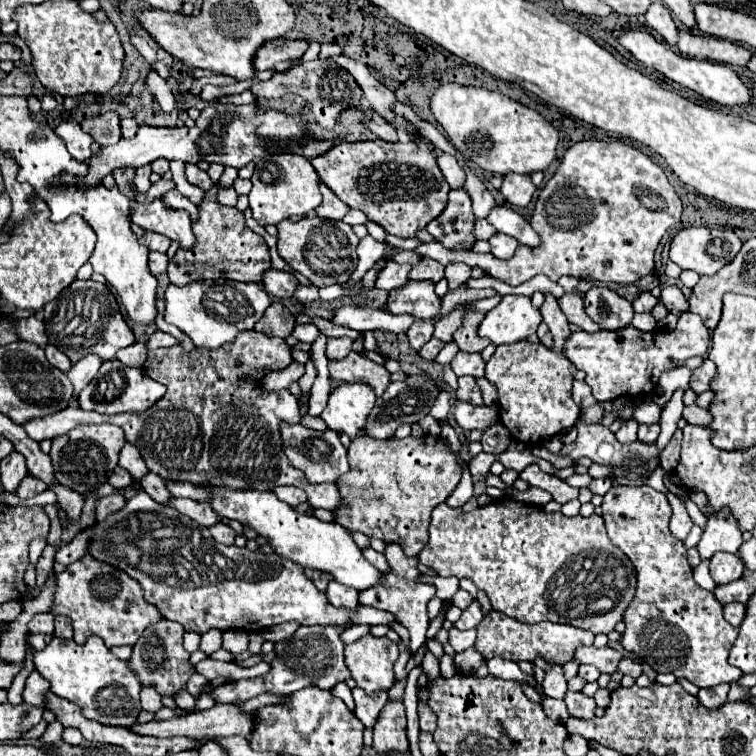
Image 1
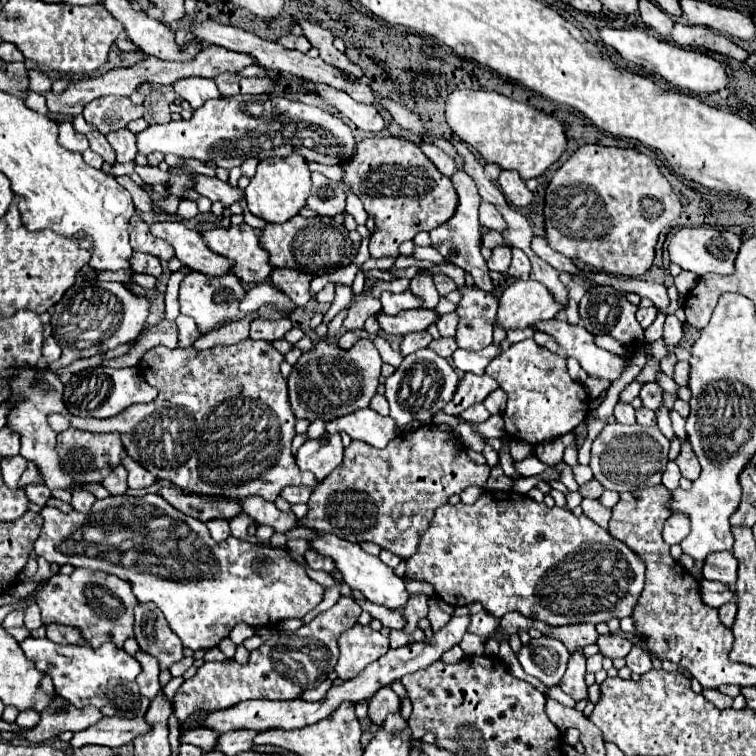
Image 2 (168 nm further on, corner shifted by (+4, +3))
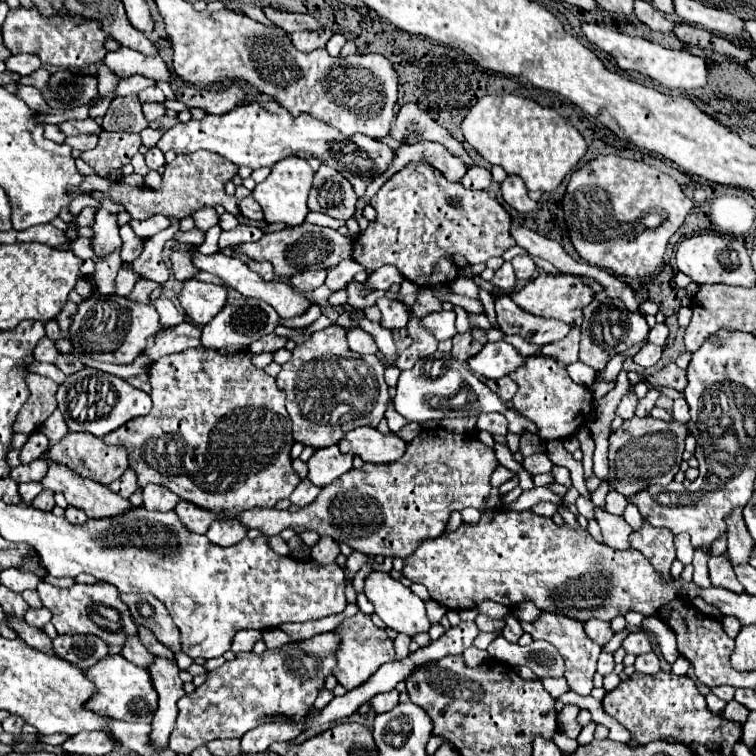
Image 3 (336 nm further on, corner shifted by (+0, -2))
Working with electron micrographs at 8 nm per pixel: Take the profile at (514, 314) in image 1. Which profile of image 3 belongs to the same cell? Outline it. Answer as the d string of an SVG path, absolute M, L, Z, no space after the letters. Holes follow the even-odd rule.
M540 273L536 279L528 281L520 291L510 295L518 307L530 311L530 315L544 317L544 319L558 319L564 323L576 323L582 317L582 309L592 301L594 293L574 275L546 275Z

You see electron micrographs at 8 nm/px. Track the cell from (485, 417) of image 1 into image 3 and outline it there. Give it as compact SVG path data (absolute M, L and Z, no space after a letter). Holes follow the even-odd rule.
M482 413L478 415L478 423L476 423L476 429L478 431L488 431L492 435L506 435L506 417L502 413Z

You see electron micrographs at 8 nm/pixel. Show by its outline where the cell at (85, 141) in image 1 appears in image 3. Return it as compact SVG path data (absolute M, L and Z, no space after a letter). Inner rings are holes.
M78 135L78 137L66 137L64 141L66 145L70 145L72 149L78 149L78 151L90 151L96 147L98 143L98 137L96 135Z

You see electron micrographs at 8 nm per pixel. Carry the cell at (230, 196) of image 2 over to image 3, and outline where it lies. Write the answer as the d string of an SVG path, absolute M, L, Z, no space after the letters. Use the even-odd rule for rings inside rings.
M252 195L240 199L240 201L238 201L238 209L240 209L240 213L242 213L244 217L250 217L250 219L254 219L254 221L260 221L260 219L262 219L262 209L260 209L260 205L254 201Z

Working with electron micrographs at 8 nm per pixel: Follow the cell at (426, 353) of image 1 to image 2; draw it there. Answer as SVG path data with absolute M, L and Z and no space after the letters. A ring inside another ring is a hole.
M440 338L440 340L432 340L432 342L430 342L430 348L432 348L436 354L440 354L442 358L450 358L452 352L454 352L458 346L456 346L456 340L454 340L454 338Z

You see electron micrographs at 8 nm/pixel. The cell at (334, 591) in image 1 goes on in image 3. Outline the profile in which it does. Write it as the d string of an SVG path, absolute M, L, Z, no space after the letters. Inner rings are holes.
M338 631L318 633L306 641L286 643L280 649L266 649L262 655L254 653L240 653L234 661L226 661L216 671L210 671L204 685L196 687L190 695L184 695L178 701L178 721L170 733L170 749L174 753L192 753L196 747L212 741L212 739L226 739L226 737L242 737L246 731L254 729L258 721L266 715L286 715L292 719L300 719L306 715L310 705L314 703L318 691L324 687L324 679L336 667L336 649L340 645Z

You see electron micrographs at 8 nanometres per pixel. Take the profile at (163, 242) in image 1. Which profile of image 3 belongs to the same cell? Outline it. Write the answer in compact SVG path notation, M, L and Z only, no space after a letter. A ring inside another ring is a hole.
M174 249L170 255L172 261L172 269L178 281L188 281L192 275L196 275L196 267L190 263L190 255L186 249Z

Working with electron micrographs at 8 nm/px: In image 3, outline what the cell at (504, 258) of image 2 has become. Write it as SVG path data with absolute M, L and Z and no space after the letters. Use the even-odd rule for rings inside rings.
M506 261L496 273L494 273L494 279L492 279L492 285L496 287L494 293L504 293L504 295L510 295L514 291L514 285L516 285L516 277L514 277L514 269L512 269L512 263Z

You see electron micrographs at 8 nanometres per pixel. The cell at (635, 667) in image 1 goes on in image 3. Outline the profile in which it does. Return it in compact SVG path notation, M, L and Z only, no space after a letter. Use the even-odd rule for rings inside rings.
M644 653L644 655L638 655L636 657L636 663L634 663L634 669L638 673L646 673L646 675L654 675L660 671L660 659L656 653Z

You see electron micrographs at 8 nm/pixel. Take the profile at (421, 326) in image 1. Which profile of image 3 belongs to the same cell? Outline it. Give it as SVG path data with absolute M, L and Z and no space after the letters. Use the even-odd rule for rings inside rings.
M410 317L410 321L408 321L408 333L410 333L412 343L396 359L396 367L402 369L402 371L414 367L414 363L418 359L424 359L424 357L434 355L436 353L436 347L438 347L438 341L418 323L416 317Z

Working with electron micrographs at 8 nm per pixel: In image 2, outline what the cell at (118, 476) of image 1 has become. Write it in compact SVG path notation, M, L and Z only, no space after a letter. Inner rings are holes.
M120 464L114 472L110 472L110 476L106 476L106 480L102 480L102 486L104 486L112 496L118 496L118 494L124 494L124 492L128 490L126 478L128 478L128 472L126 472L126 468Z

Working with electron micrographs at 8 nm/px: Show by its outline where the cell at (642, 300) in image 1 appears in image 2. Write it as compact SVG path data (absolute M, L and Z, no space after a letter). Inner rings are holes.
M650 306L650 308L640 308L638 314L636 314L636 318L644 326L644 330L646 330L656 320L656 314L658 314L658 310L654 306Z

